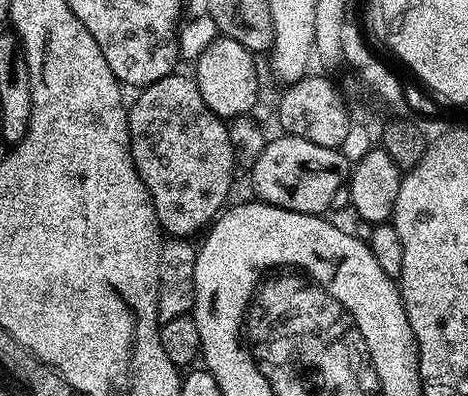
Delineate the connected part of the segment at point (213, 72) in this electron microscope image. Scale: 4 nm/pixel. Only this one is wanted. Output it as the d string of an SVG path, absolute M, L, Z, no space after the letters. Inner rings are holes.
M216 36L194 63L193 77L197 88L218 118L230 120L254 111L255 101L259 98L259 70L255 67L255 58L256 55L237 44L237 40Z

